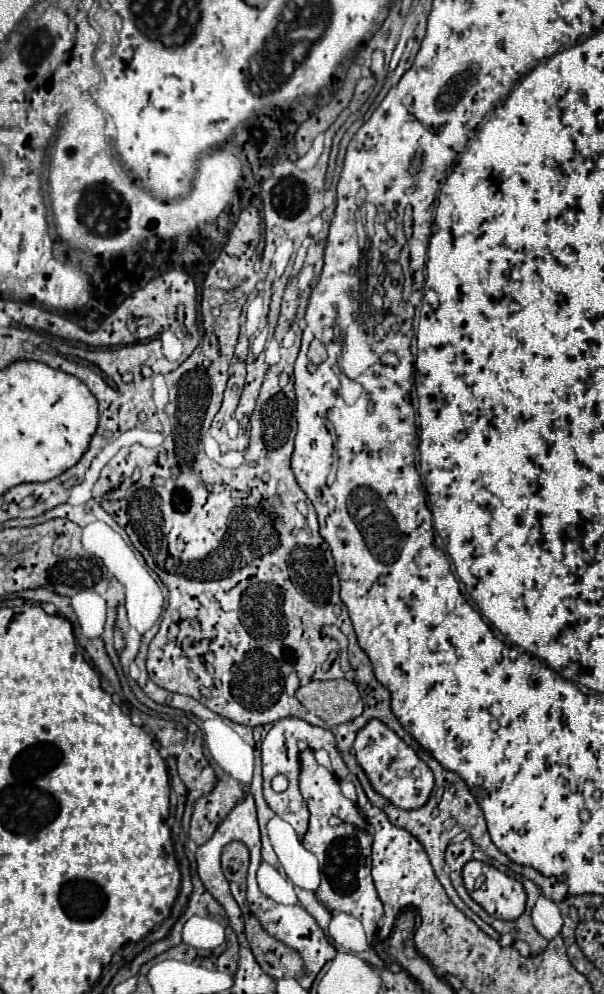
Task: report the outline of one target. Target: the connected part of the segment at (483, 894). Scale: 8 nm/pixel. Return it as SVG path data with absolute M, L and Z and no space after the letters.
M479 860L463 866L463 882L469 896L497 920L517 920L525 910L525 890L507 874Z

